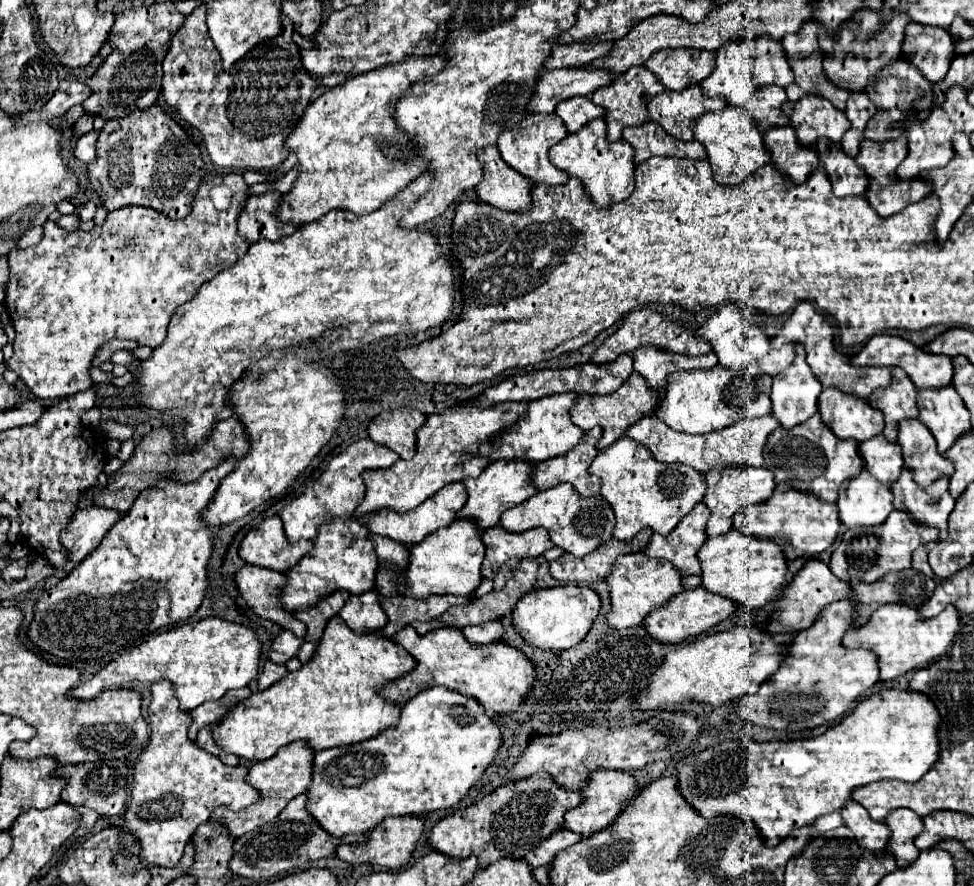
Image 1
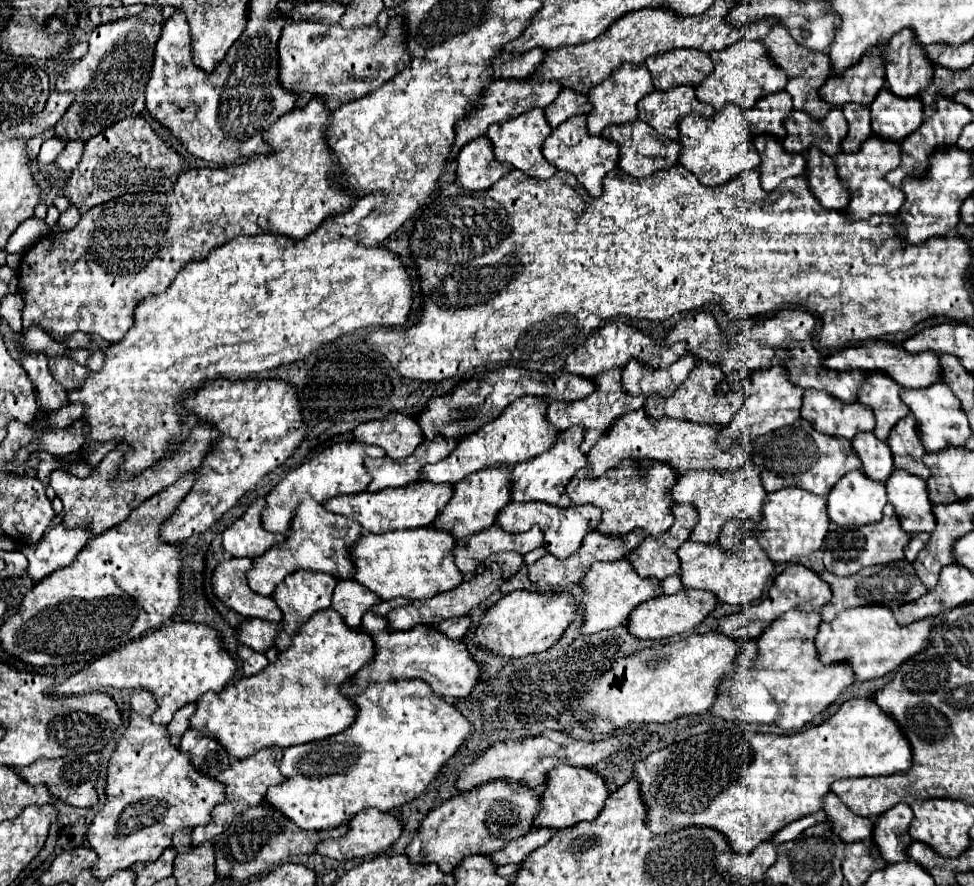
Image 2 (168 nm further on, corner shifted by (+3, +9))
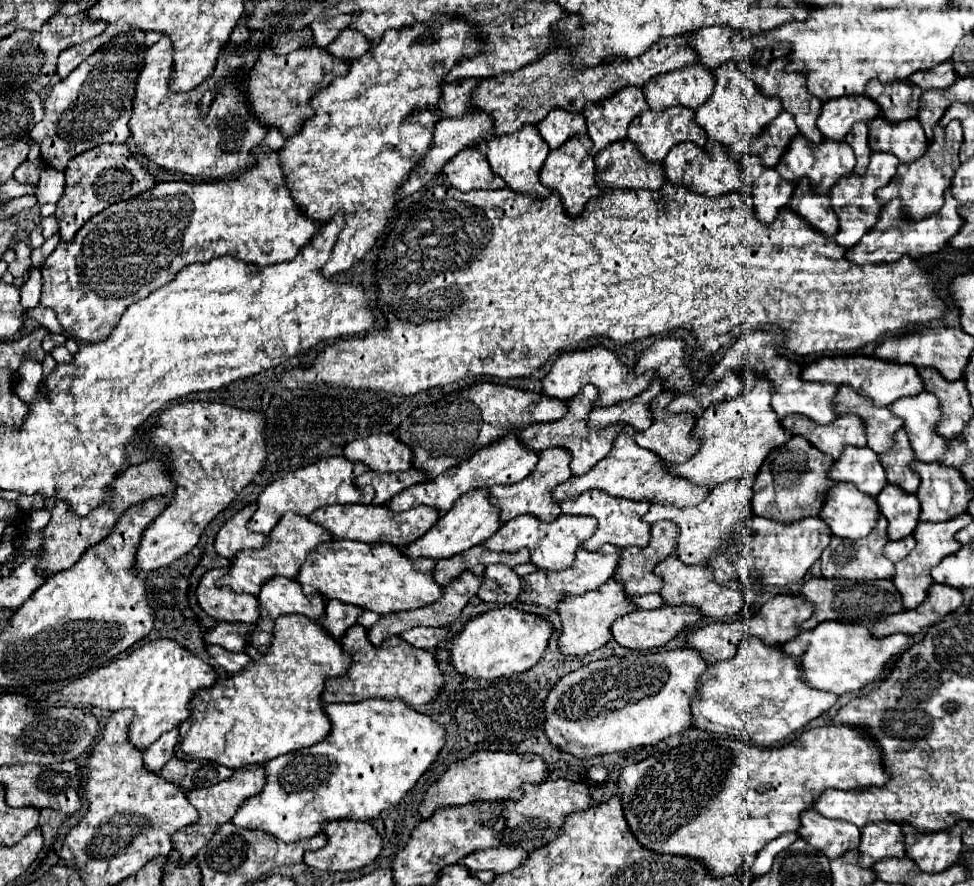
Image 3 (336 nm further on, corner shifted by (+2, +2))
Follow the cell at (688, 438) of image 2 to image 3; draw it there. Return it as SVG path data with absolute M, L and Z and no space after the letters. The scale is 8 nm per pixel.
M627 425L613 441L611 453L583 477L571 477L567 483L559 485L553 491L553 499L565 501L567 497L579 497L579 493L587 489L603 489L613 497L625 497L635 501L645 499L651 503L661 501L673 505L697 505L705 499L707 493L711 493L711 489L703 489L703 485L691 485L691 481L683 481L681 477L671 477L671 473L667 473L669 465L665 461L659 461L659 457L655 457L655 453L651 453L649 449L635 445L635 433L637 429L631 429L631 425Z

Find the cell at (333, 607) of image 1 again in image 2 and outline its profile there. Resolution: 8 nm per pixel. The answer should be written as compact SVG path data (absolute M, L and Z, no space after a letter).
M296 570L294 574L286 576L274 590L272 600L276 602L276 606L282 610L282 620L280 620L280 630L274 642L274 648L278 652L286 650L286 646L290 646L290 640L294 636L294 630L298 624L306 622L306 618L310 618L314 612L318 610L326 610L330 608L330 598L336 586L336 578L330 574L322 574L322 572L310 572L310 570Z

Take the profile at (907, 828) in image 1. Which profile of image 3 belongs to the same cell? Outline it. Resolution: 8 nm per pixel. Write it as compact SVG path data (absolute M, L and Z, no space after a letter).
M871 823L861 829L861 843L859 843L859 865L873 867L885 857L903 857L903 831L901 825L895 823Z

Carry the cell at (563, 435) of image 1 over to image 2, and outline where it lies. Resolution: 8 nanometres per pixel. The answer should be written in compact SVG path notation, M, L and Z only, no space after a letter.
M518 398L518 402L514 402L514 406L508 406L496 420L482 426L470 438L458 442L456 450L448 458L440 460L438 464L426 464L420 470L418 482L454 486L456 482L478 470L488 470L496 466L516 466L518 462L526 462L544 454L554 446L558 438L558 430L550 428L550 422L546 422L546 404L548 402L538 402L538 398Z

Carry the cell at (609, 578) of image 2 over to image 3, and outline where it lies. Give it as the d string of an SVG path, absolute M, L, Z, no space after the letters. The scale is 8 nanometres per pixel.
M613 577L607 579L595 591L587 591L583 595L567 595L557 607L563 621L563 635L559 637L559 651L565 655L585 655L603 647L607 641L611 641L613 621L635 609L637 605L631 603L631 599L623 593L623 585L615 581Z

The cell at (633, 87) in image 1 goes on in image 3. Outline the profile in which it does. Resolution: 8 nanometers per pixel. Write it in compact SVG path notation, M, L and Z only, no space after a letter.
M627 87L619 89L615 97L607 97L607 101L591 103L583 107L583 115L587 121L587 133L593 141L591 155L597 155L603 147L613 141L621 141L627 137L627 127L639 113L647 111L647 99L643 89Z

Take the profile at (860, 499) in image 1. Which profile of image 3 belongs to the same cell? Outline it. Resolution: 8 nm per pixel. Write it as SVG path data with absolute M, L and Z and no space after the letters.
M847 483L835 485L831 493L825 497L823 507L819 511L819 517L831 527L833 535L845 537L845 539L859 539L871 533L877 525L879 515L881 513L879 513L879 505L875 505L875 497L867 497L867 493L859 493L855 485L847 485Z

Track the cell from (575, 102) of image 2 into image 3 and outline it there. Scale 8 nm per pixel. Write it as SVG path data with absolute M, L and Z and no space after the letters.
M555 109L555 113L549 113L543 121L539 121L537 129L551 149L557 149L569 137L587 131L581 113L563 113L563 109Z

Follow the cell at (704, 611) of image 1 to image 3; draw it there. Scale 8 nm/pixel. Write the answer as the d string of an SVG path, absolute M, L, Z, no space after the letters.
M663 605L655 611L645 611L645 609L637 609L625 617L619 617L615 621L615 625L611 627L611 633L613 633L613 639L623 645L623 647L629 647L629 649L635 649L635 651L645 651L645 649L657 649L657 647L663 647L667 645L673 637L677 637L683 629L687 627L693 627L697 623L701 623L705 617L699 613L699 609L693 609L691 605L675 605L675 607L669 607L669 605Z

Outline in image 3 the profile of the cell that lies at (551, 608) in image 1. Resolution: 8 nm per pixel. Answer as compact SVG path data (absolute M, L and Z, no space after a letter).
M499 607L469 621L465 629L459 633L459 637L451 639L449 651L455 669L465 673L467 677L497 679L527 671L533 665L537 665L551 637L553 637L553 623L547 617L527 613L517 607Z

